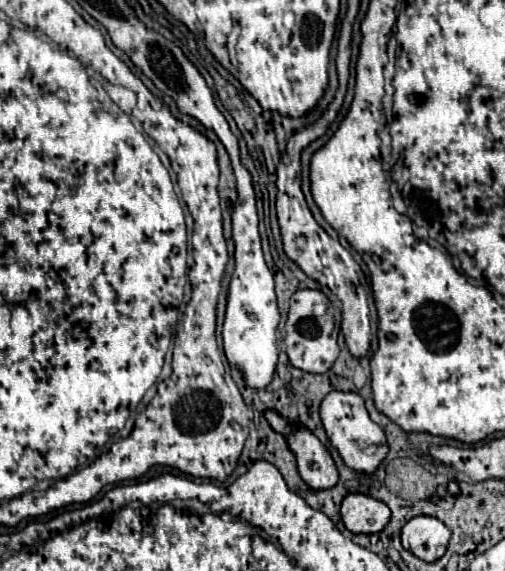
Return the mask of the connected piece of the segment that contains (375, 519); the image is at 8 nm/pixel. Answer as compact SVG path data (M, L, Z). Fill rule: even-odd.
M347 494L341 504L341 520L353 534L377 534L389 522L389 508L365 494Z

